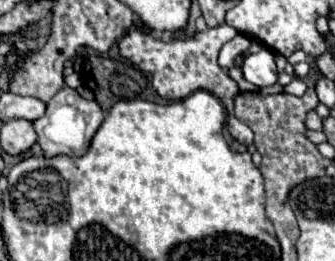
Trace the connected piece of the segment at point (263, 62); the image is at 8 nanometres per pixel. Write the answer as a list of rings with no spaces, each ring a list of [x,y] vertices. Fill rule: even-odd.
[[[261,48],[255,54],[249,54],[243,60],[241,72],[247,82],[255,86],[271,86],[277,82],[277,68],[275,68],[275,56],[269,48]]]

